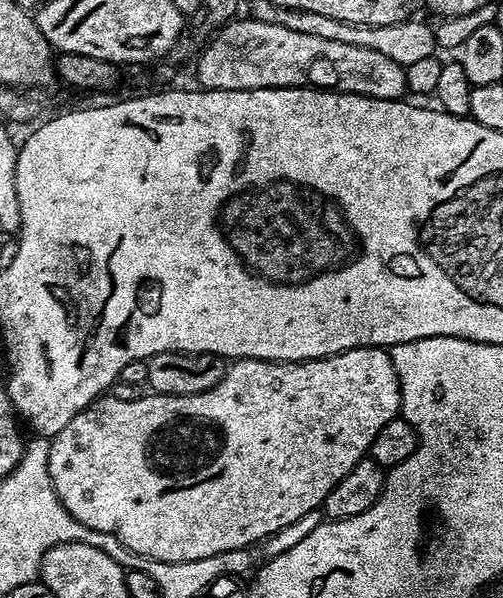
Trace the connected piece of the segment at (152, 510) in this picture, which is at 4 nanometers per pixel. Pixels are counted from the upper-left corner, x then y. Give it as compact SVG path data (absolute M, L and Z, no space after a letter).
M349 348L335 356L325 356L319 360L234 360L227 367L224 378L216 386L191 396L159 396L147 394L132 402L120 402L109 394L93 400L87 408L80 410L50 440L48 454L48 474L60 502L84 526L95 528L116 536L128 550L156 558L160 562L188 562L208 558L212 554L231 552L237 548L257 545L268 536L273 536L288 522L296 522L308 510L321 508L328 498L332 486L356 466L356 462L367 459L372 438L380 434L384 422L399 419L402 410L402 386L396 374L394 357L386 348Z

